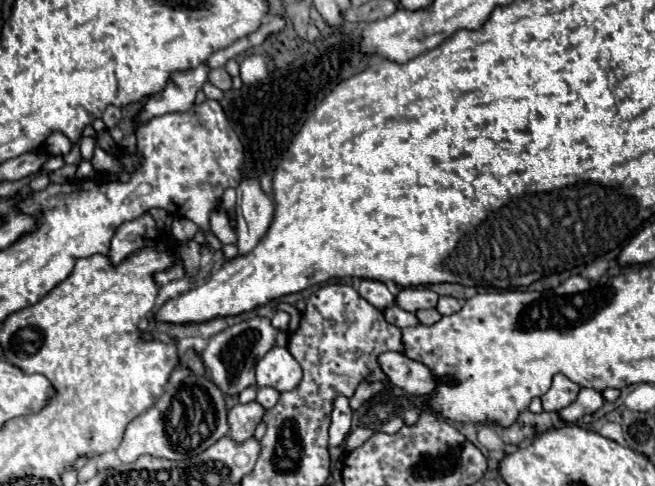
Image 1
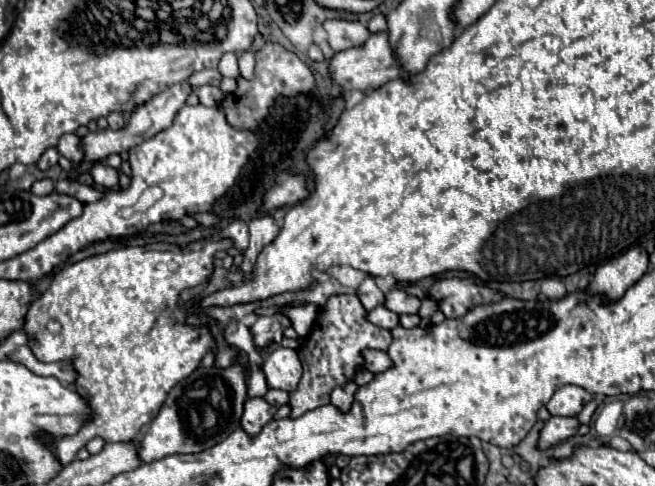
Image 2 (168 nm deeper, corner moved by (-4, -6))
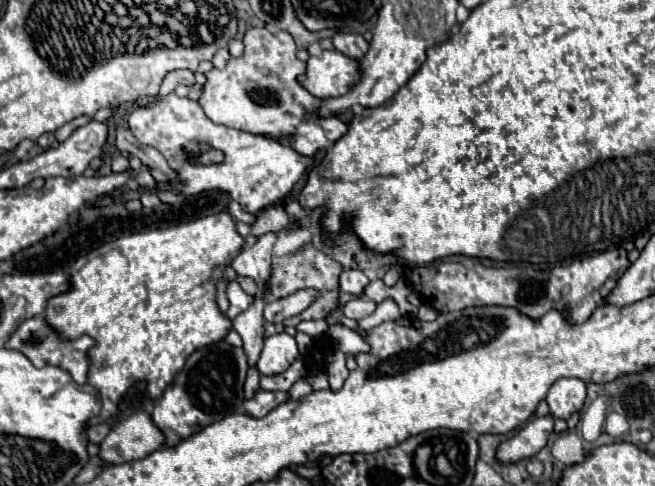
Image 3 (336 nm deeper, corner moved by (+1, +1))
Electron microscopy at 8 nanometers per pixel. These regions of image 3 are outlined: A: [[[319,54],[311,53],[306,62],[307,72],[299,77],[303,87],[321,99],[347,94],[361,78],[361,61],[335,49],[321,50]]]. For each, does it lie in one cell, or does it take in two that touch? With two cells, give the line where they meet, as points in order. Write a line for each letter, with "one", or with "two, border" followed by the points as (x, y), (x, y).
A: one

